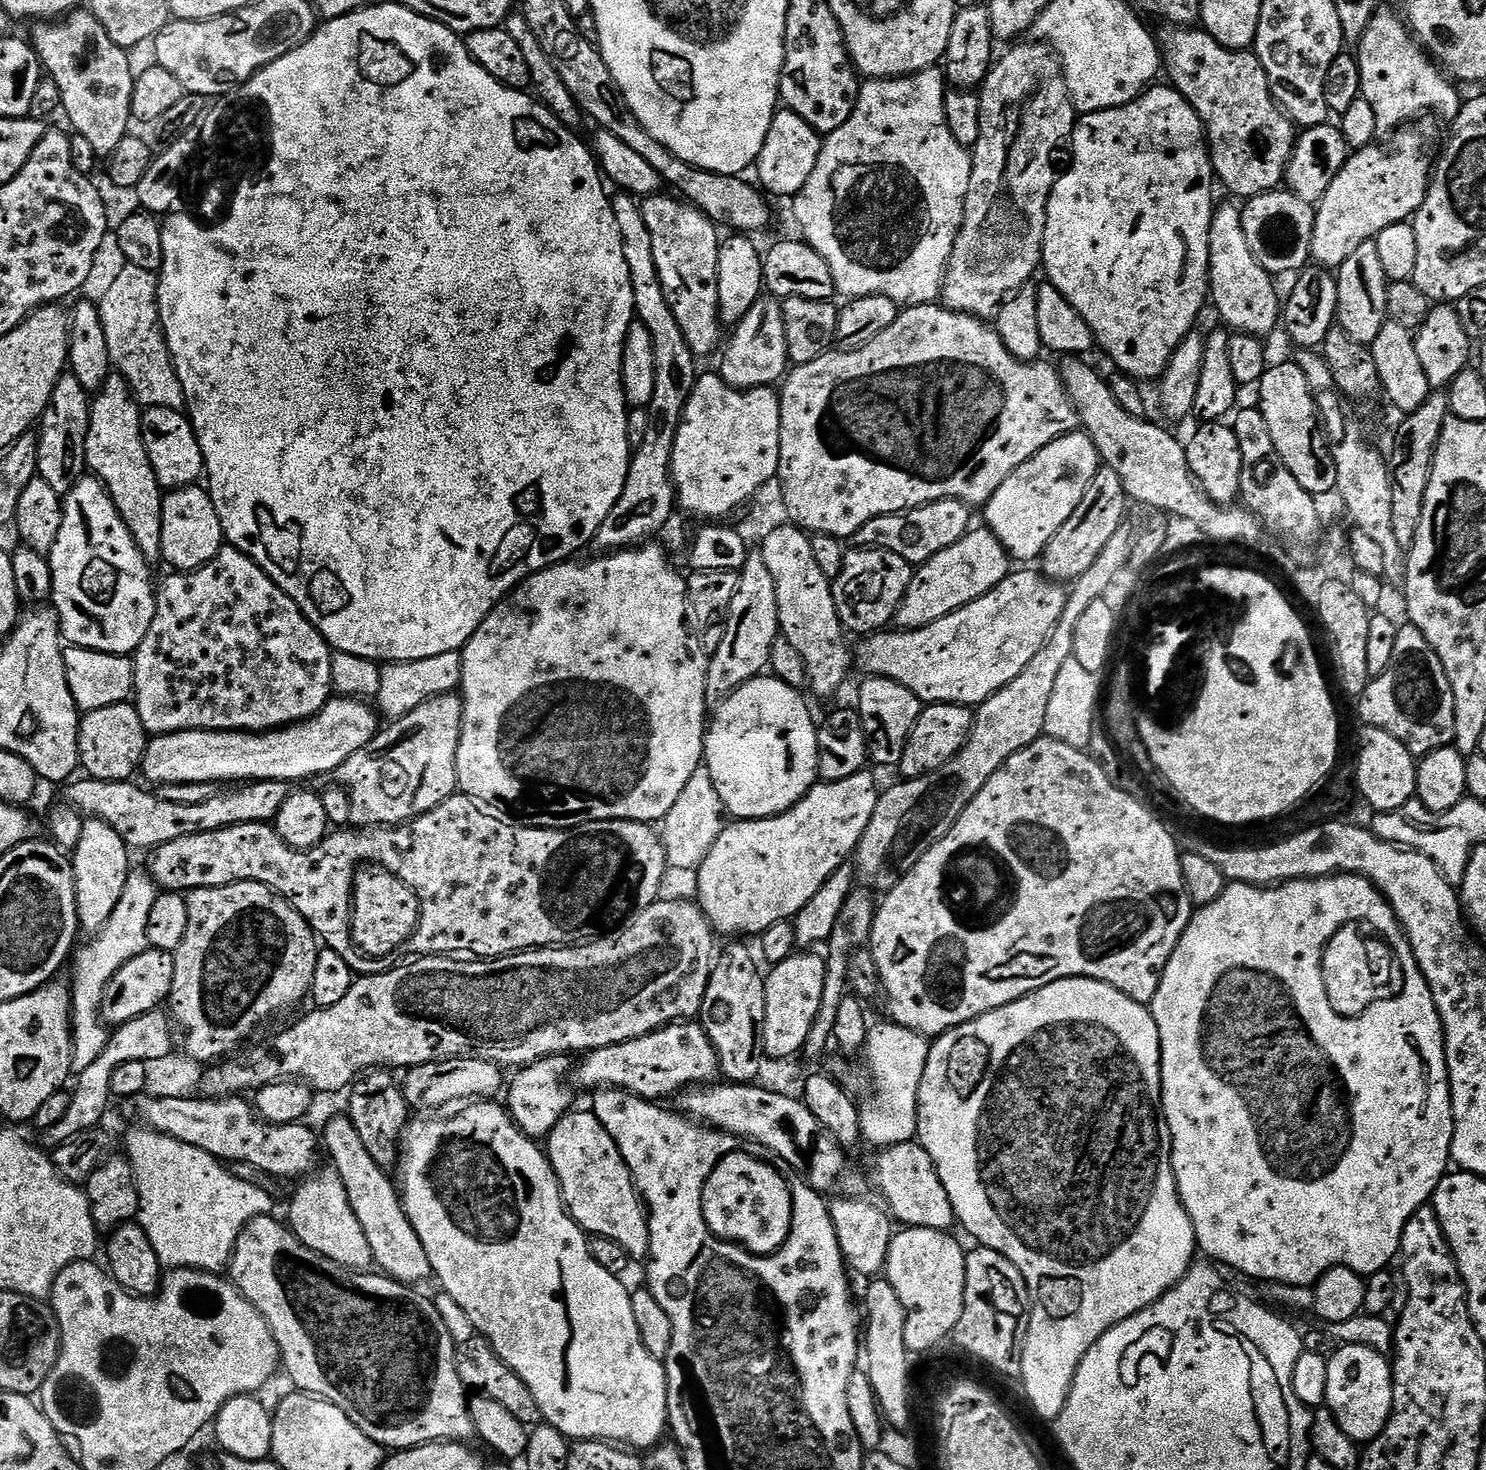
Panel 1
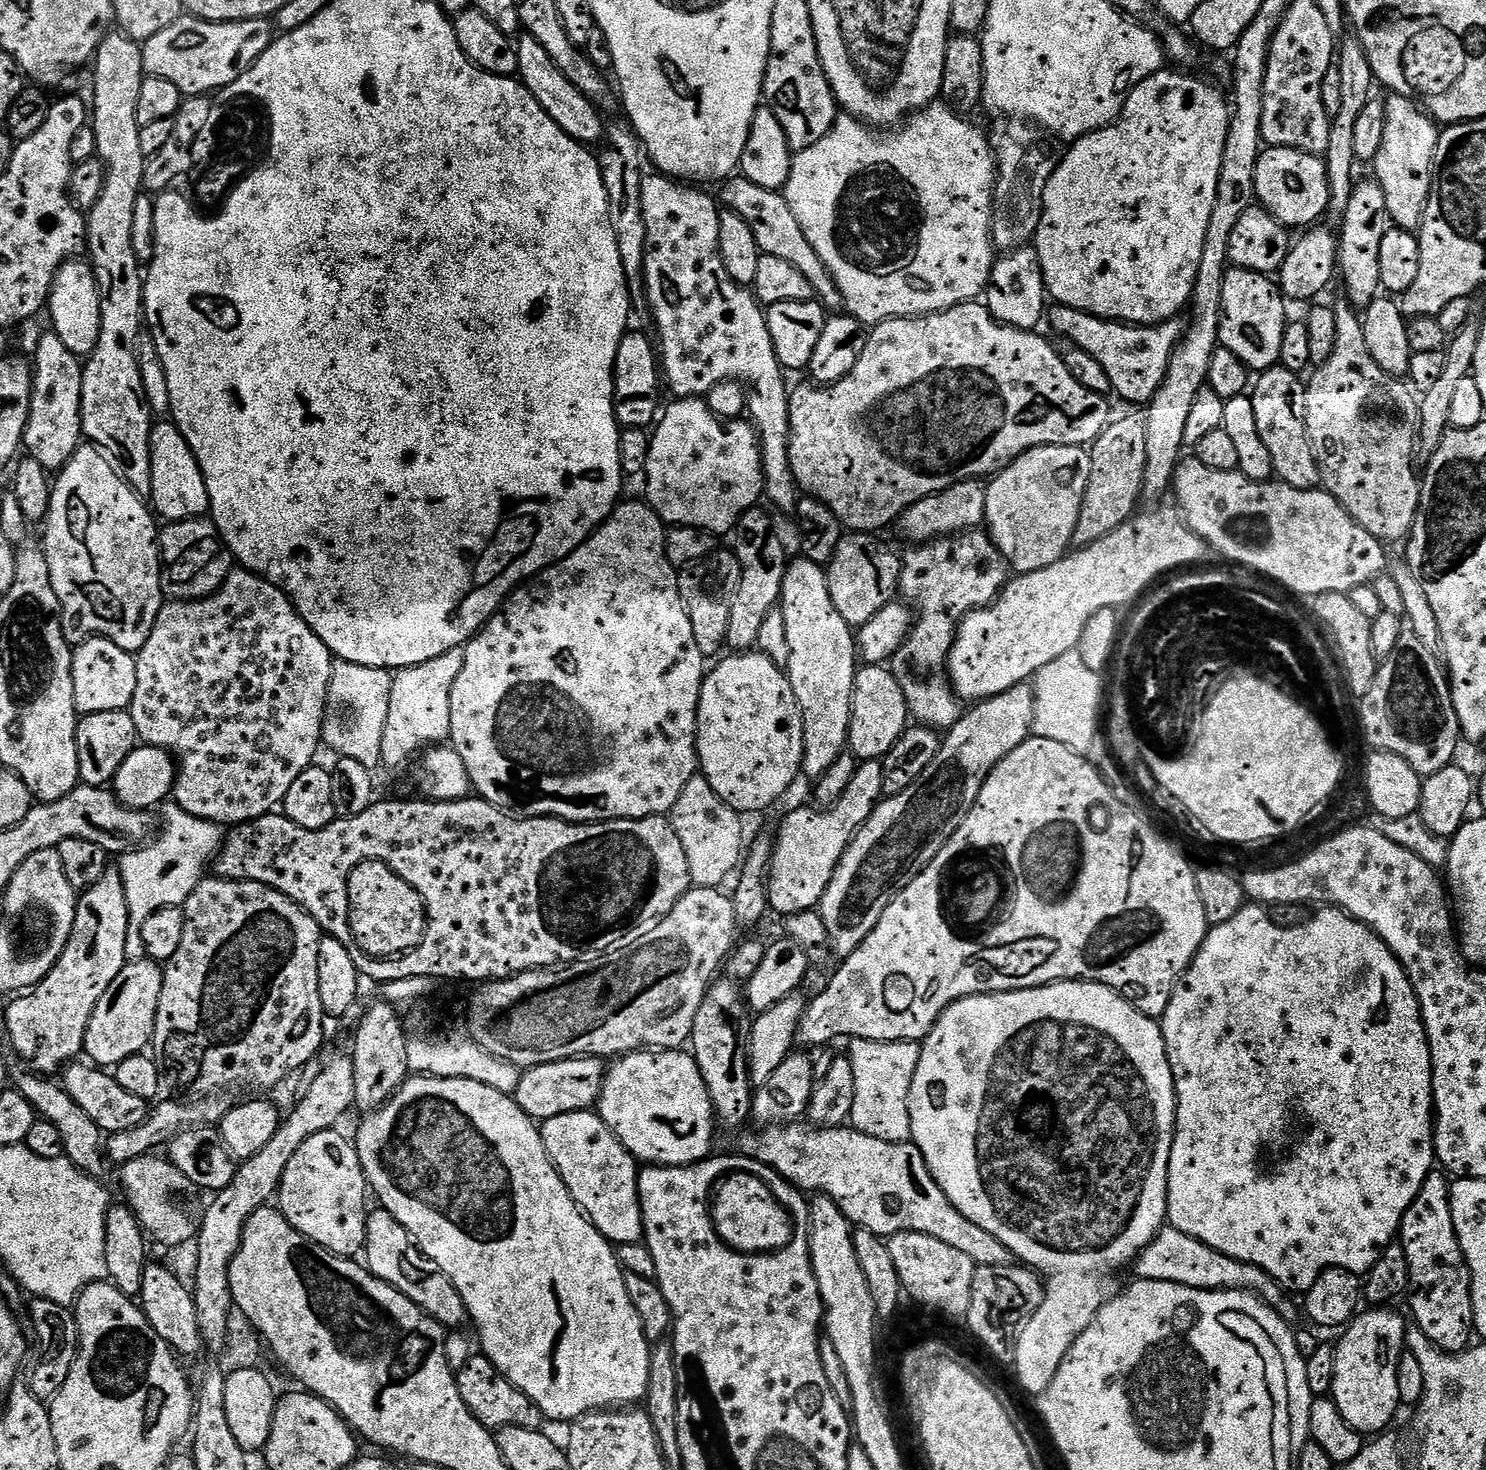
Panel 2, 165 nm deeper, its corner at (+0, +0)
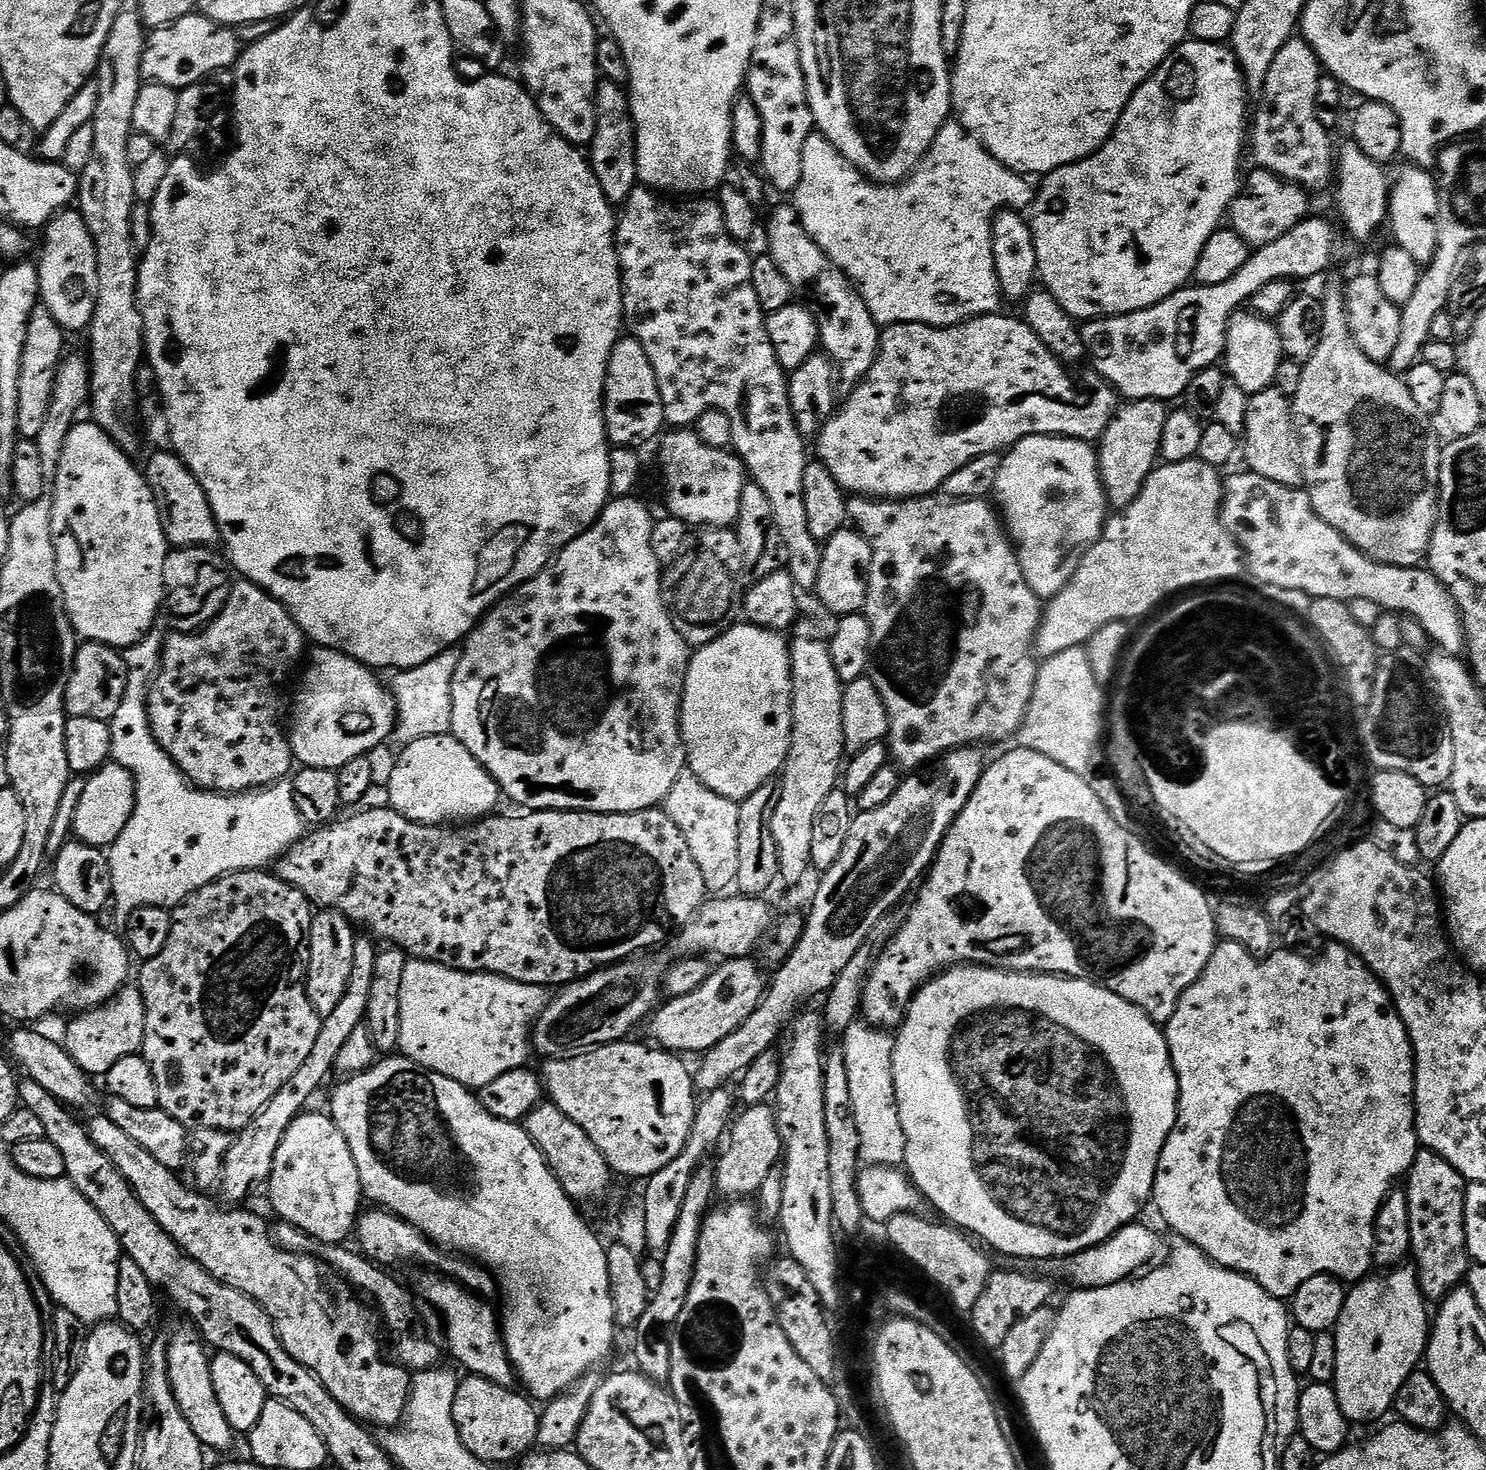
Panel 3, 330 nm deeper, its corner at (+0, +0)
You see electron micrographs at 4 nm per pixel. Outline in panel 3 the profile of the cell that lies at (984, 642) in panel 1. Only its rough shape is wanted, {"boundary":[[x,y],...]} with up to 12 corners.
{"boundary":[[1161,463],[1036,632],[1047,658],[1246,572],[1226,484]]}

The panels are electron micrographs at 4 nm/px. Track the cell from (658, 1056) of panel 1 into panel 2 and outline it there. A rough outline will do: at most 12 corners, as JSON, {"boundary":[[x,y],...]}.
{"boundary":[[605,1061],[521,1071],[514,1099],[537,1122],[599,1101]]}

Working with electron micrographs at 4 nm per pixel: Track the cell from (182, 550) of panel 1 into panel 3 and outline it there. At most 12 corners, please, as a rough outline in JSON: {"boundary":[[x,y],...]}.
{"boundary":[[215,547],[169,551],[162,608],[200,631],[228,604],[234,569]]}

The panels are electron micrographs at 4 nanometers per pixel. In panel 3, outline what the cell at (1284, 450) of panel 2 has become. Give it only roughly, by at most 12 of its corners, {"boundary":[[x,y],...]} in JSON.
{"boundary":[[1274,386],[1249,396],[1247,471],[1304,488],[1292,401]]}

